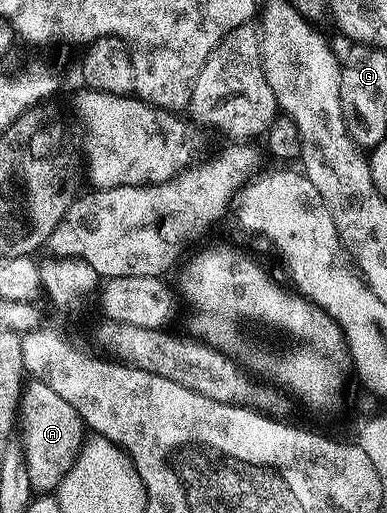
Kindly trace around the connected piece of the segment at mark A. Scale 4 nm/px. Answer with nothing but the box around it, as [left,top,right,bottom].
[20,380,88,493]

